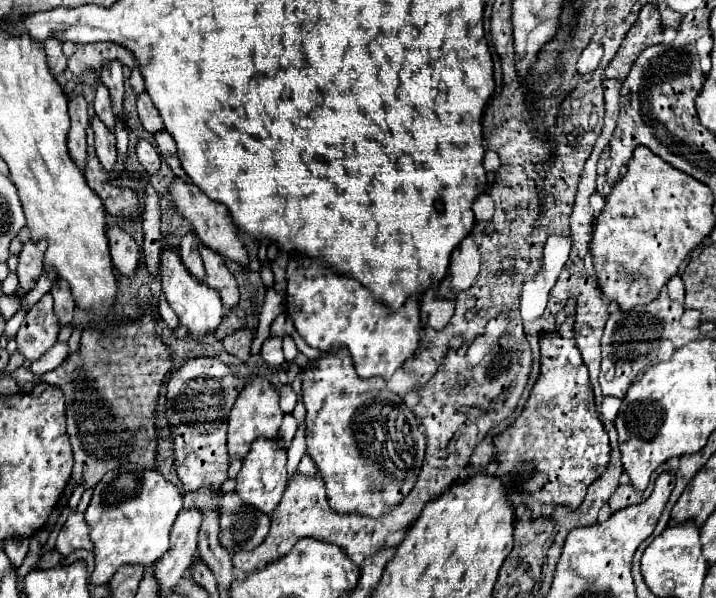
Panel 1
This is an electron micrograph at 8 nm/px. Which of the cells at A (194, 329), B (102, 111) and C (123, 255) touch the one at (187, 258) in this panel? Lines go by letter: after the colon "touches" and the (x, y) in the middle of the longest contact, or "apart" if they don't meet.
A: touches (187, 270)
B: apart
C: apart

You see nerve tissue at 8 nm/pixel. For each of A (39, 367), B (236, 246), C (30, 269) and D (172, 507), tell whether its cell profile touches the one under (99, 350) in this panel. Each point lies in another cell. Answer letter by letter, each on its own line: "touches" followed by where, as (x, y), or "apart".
A: touches (55, 367)
B: apart
C: apart
D: touches (123, 466)

